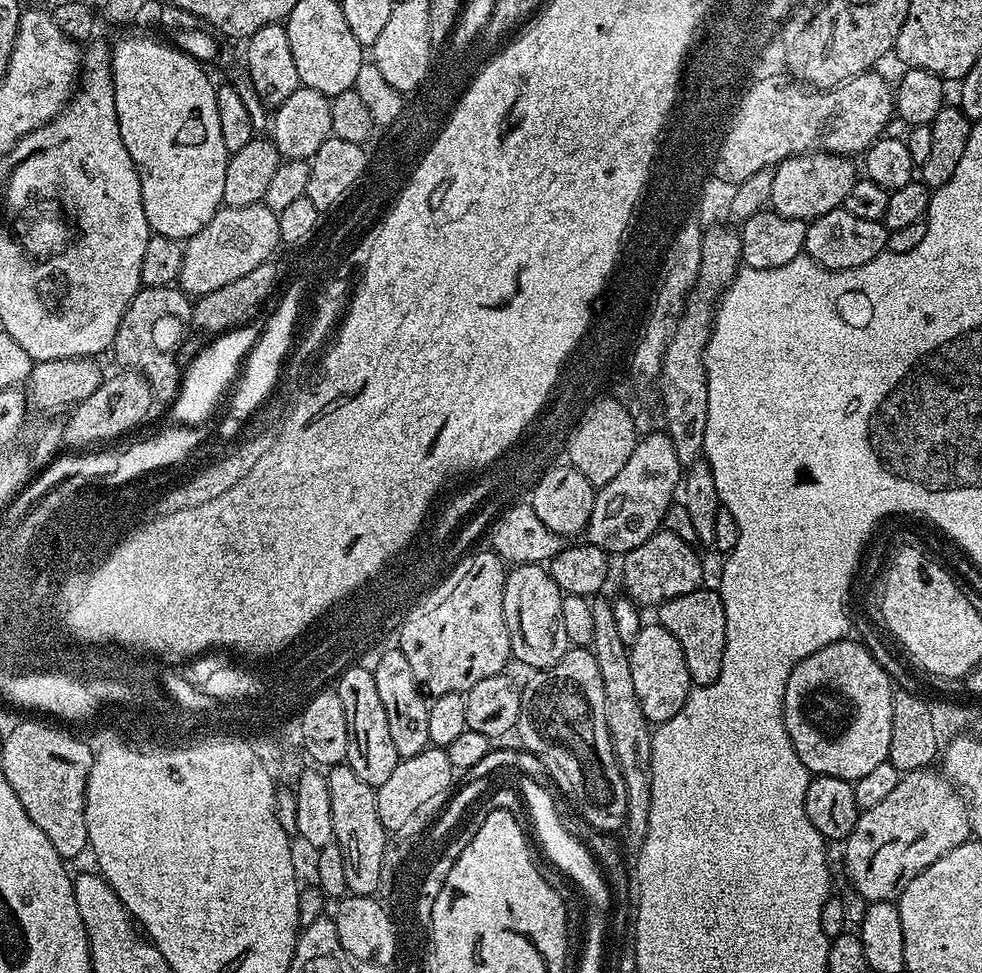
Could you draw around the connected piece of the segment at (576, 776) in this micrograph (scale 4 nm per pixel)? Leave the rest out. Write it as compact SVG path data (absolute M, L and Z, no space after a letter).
M569 647L568 653L558 662L554 662L554 666L533 671L529 676L532 677L529 678L528 685L525 683L520 693L520 713L516 719L514 729L515 735L520 735L519 747L523 751L534 754L538 758L538 762L542 762L542 766L546 766L551 783L553 785L557 784L560 787L561 794L580 811L581 818L585 820L583 823L587 827L596 828L600 832L619 833L623 829L624 819L626 818L626 782L620 773L620 767L616 761L614 746L610 738L610 730L606 726L606 694L602 691L602 673L598 671L598 662L594 658L591 647Z

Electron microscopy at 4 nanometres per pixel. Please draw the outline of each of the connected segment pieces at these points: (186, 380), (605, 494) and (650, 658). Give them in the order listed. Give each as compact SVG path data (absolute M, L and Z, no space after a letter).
M253 322L244 324L240 328L233 328L229 332L217 335L204 350L183 371L181 386L178 393L181 423L188 426L200 426L216 410L218 404L223 403L227 392L235 383L242 368L242 363L248 353L260 338L261 325Z
M667 431L641 435L634 446L634 454L630 454L626 466L622 466L622 470L618 470L617 476L610 478L610 482L599 485L594 498L592 517L582 533L583 539L609 554L615 552L623 554L642 546L646 538L661 531L666 510L677 499L681 484L682 465L678 462L678 454L674 454L674 442L670 442Z
M658 622L645 623L641 627L638 638L628 645L630 658L630 675L634 677L634 690L638 694L638 703L642 705L642 714L646 714L649 725L665 724L682 706L686 706L686 698L694 685L690 678L690 670L686 670L686 654L682 654L682 646L670 630L666 630Z

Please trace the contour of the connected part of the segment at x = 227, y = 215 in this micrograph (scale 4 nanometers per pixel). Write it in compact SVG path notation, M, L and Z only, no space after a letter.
M265 204L221 207L206 227L188 237L184 244L179 287L193 297L205 296L210 290L218 290L218 286L226 286L226 282L234 282L234 278L242 278L242 274L250 274L254 266L265 263L271 257L268 255L280 247L278 215Z

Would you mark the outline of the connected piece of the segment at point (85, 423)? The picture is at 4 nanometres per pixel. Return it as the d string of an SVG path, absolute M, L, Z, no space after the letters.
M131 370L117 371L117 376L109 375L103 384L90 394L81 404L71 409L68 424L63 425L63 443L72 450L84 450L89 446L100 446L103 440L112 440L115 436L124 436L132 432L148 416L154 405L154 397L146 378Z

